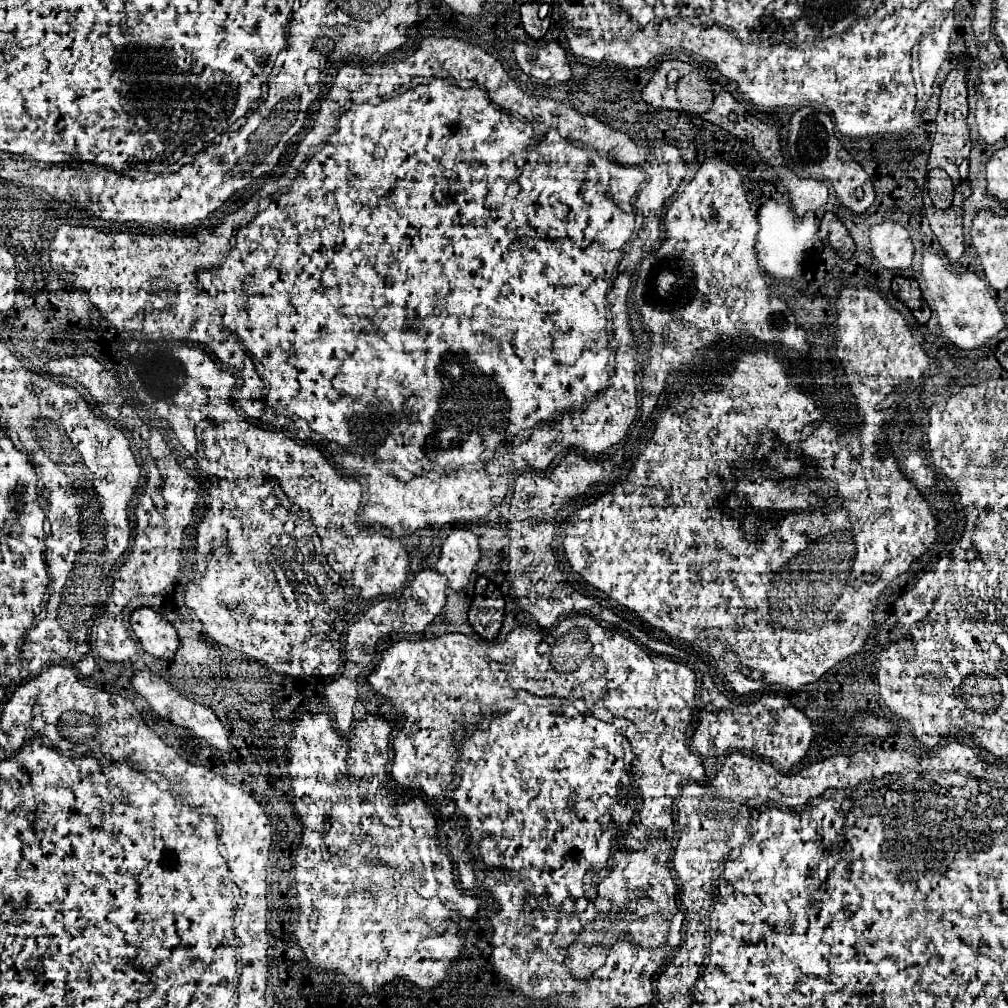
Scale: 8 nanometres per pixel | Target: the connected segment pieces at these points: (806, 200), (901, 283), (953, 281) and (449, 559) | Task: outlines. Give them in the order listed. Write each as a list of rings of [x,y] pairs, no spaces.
[[[793,174],[793,178],[785,184],[791,194],[791,204],[797,216],[803,216],[809,210],[817,210],[827,204],[827,186],[821,180],[813,178],[799,178]]]
[[[895,276],[891,284],[893,294],[907,304],[907,308],[913,312],[919,324],[925,324],[931,318],[931,310],[927,302],[923,300],[923,294],[919,290],[919,284],[915,278],[905,278],[905,276]]]
[[[933,250],[923,254],[923,282],[933,282],[933,302],[937,306],[939,326],[943,334],[961,350],[975,350],[985,346],[993,336],[1005,328],[1005,316],[999,310],[995,298],[989,294],[987,282],[973,272],[953,274],[945,268],[945,262]]]
[[[453,530],[443,548],[437,562],[437,572],[445,574],[451,590],[463,590],[481,558],[477,536],[471,530]]]

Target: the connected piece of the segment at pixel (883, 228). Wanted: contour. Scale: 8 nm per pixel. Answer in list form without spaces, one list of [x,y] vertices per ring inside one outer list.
[[[883,222],[871,228],[871,250],[875,260],[889,270],[905,270],[913,262],[913,240],[897,222]]]

